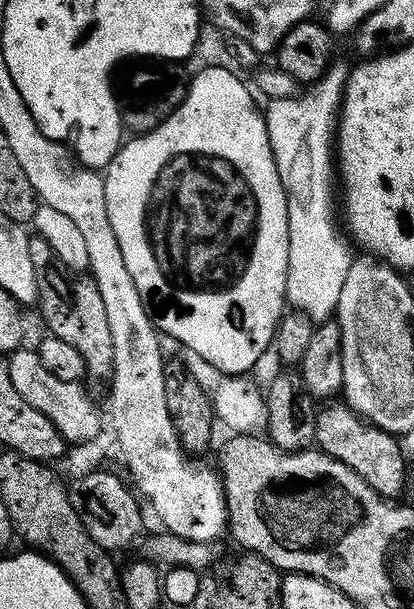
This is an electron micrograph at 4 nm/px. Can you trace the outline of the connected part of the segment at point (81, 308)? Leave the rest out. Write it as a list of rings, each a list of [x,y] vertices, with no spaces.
[[[32,237],[29,241],[29,261],[33,261],[39,290],[37,308],[39,307],[44,321],[47,322],[46,330],[61,337],[61,341],[69,341],[69,345],[73,345],[73,349],[81,353],[88,376],[96,375],[97,378],[106,380],[113,365],[113,337],[109,337],[105,304],[101,301],[101,293],[97,293],[94,279],[72,277],[65,273],[62,266],[55,264],[53,249],[49,249],[49,245],[38,237]]]

